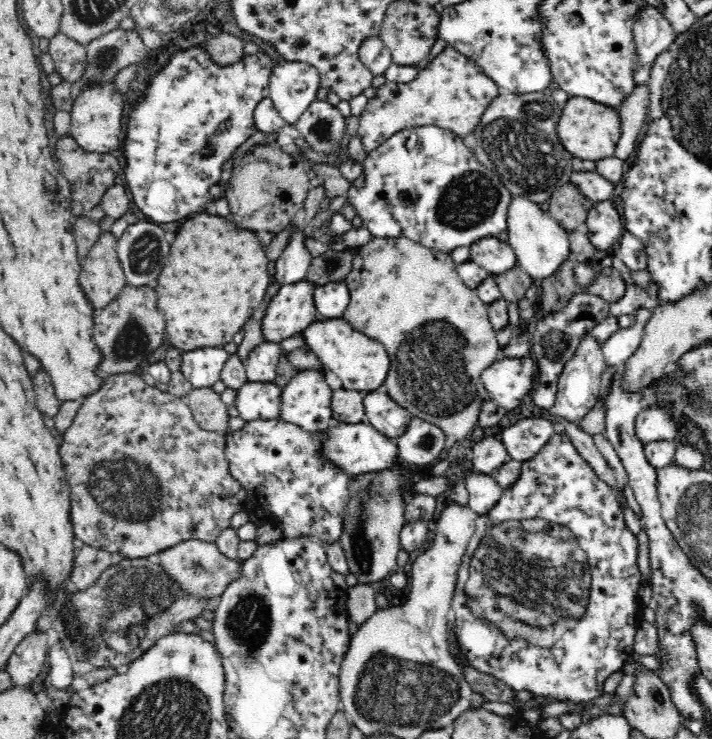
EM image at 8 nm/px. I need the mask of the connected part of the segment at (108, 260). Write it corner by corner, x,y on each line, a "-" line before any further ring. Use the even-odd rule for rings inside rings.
102,231
88,256
79,259
79,285
94,309
110,305
128,286
116,249
116,237

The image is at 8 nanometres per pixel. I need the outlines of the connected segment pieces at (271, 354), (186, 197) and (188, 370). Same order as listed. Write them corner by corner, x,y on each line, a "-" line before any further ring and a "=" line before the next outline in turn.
265,341
256,346
243,362
248,381
273,382
281,352
281,347
275,342
=
201,46
180,51
150,80
143,97
135,98
128,116
124,176
132,200
152,223
176,222
204,212
211,198
210,186
222,184
222,166
257,131
253,112
260,100
269,96
269,78
275,67
261,49
252,55
244,54
228,66
213,63
=
223,347
183,351
181,372
193,388
212,387
221,380
222,370
230,355

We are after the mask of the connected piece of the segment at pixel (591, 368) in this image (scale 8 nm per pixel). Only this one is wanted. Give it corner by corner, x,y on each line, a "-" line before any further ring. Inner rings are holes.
590,332
582,336
572,359
563,366
559,383
557,384
557,396
552,408
546,410
550,415
560,416
564,423
574,423
582,420
590,410
598,404
601,392
601,376
605,369
605,361
602,352
602,344
598,343

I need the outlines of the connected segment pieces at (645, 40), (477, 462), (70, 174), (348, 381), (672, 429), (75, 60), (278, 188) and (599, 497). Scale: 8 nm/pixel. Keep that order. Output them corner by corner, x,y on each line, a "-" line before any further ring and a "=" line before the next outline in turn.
644,4
633,29
634,45
638,53
638,66
634,68
636,85
647,84
655,58
674,42
677,33
663,12
=
485,436
472,450
472,464
481,474
494,474
499,466
510,459
504,444
495,437
=
70,134
60,136
55,147
59,172
70,183
71,214
75,218
88,216
94,206
100,205
100,200
108,188
112,188
116,184
116,176
122,170
122,166
118,162
118,158
108,154
108,152
85,151
=
341,317
314,320
302,332
303,342
342,381
346,390
368,394
383,387
391,364
384,346
363,332
356,330
=
657,407
646,408
635,420
638,441
644,446
654,442
675,441
677,424
672,420
672,411
=
58,32
49,39
49,54
54,60
55,72
64,81
74,84
83,79
82,74
88,65
85,45
78,44
65,34
=
277,144
256,145
252,154
258,154
256,160
246,162
234,178
230,177
230,186
223,185
224,196
238,228
276,234
287,229
294,214
302,208
309,191
311,173
306,171
302,160
284,153
=
554,434
548,443
530,460
521,462
522,470
518,480
503,490
500,501
488,514
478,516
475,520
475,532
470,538
465,556
457,574
455,594
452,598
452,615
456,626
456,653
469,666
480,672
499,678
512,690
527,690
536,698
548,700
568,700
574,703
585,703
603,693
604,681
615,672
622,671
623,666
632,659
634,642
640,622
643,620
644,604
638,596
642,574
638,569
638,539
626,527
623,510
616,494
610,486
590,468
583,456
572,445
572,441
565,434

